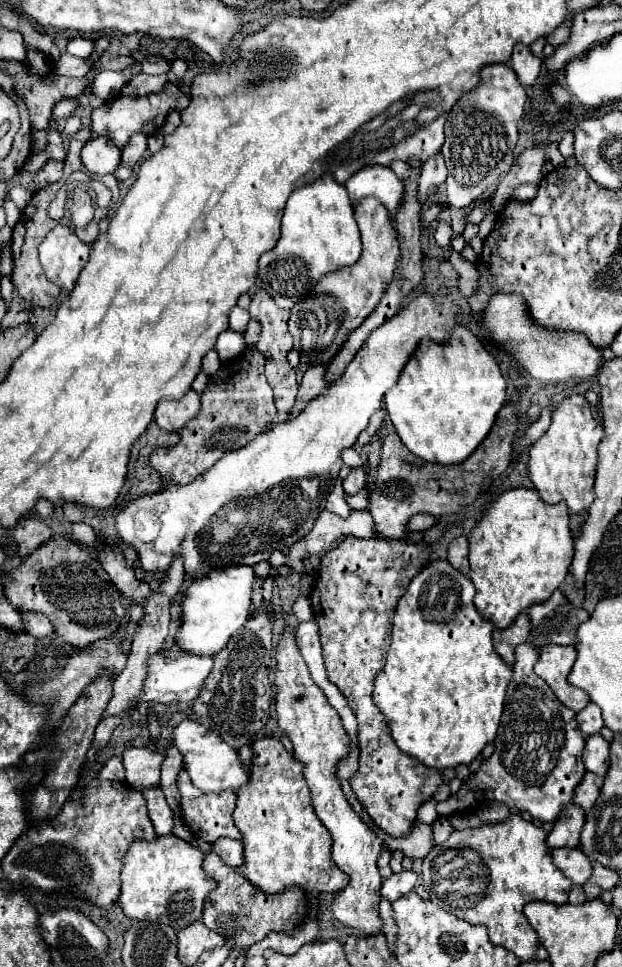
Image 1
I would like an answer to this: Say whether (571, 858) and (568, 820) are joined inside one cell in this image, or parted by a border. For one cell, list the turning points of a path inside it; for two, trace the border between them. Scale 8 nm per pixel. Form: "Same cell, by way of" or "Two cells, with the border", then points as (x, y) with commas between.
Two cells, with the border (551, 851), (554, 851), (556, 848), (563, 847), (580, 847)

